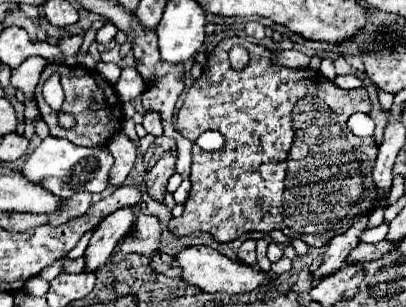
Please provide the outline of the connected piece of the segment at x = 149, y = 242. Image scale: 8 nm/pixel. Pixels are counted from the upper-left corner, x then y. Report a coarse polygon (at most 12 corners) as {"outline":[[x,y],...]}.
{"outline":[[139,214],[137,242],[125,238],[111,263],[129,252],[155,254],[161,246],[161,222],[155,216]]}

